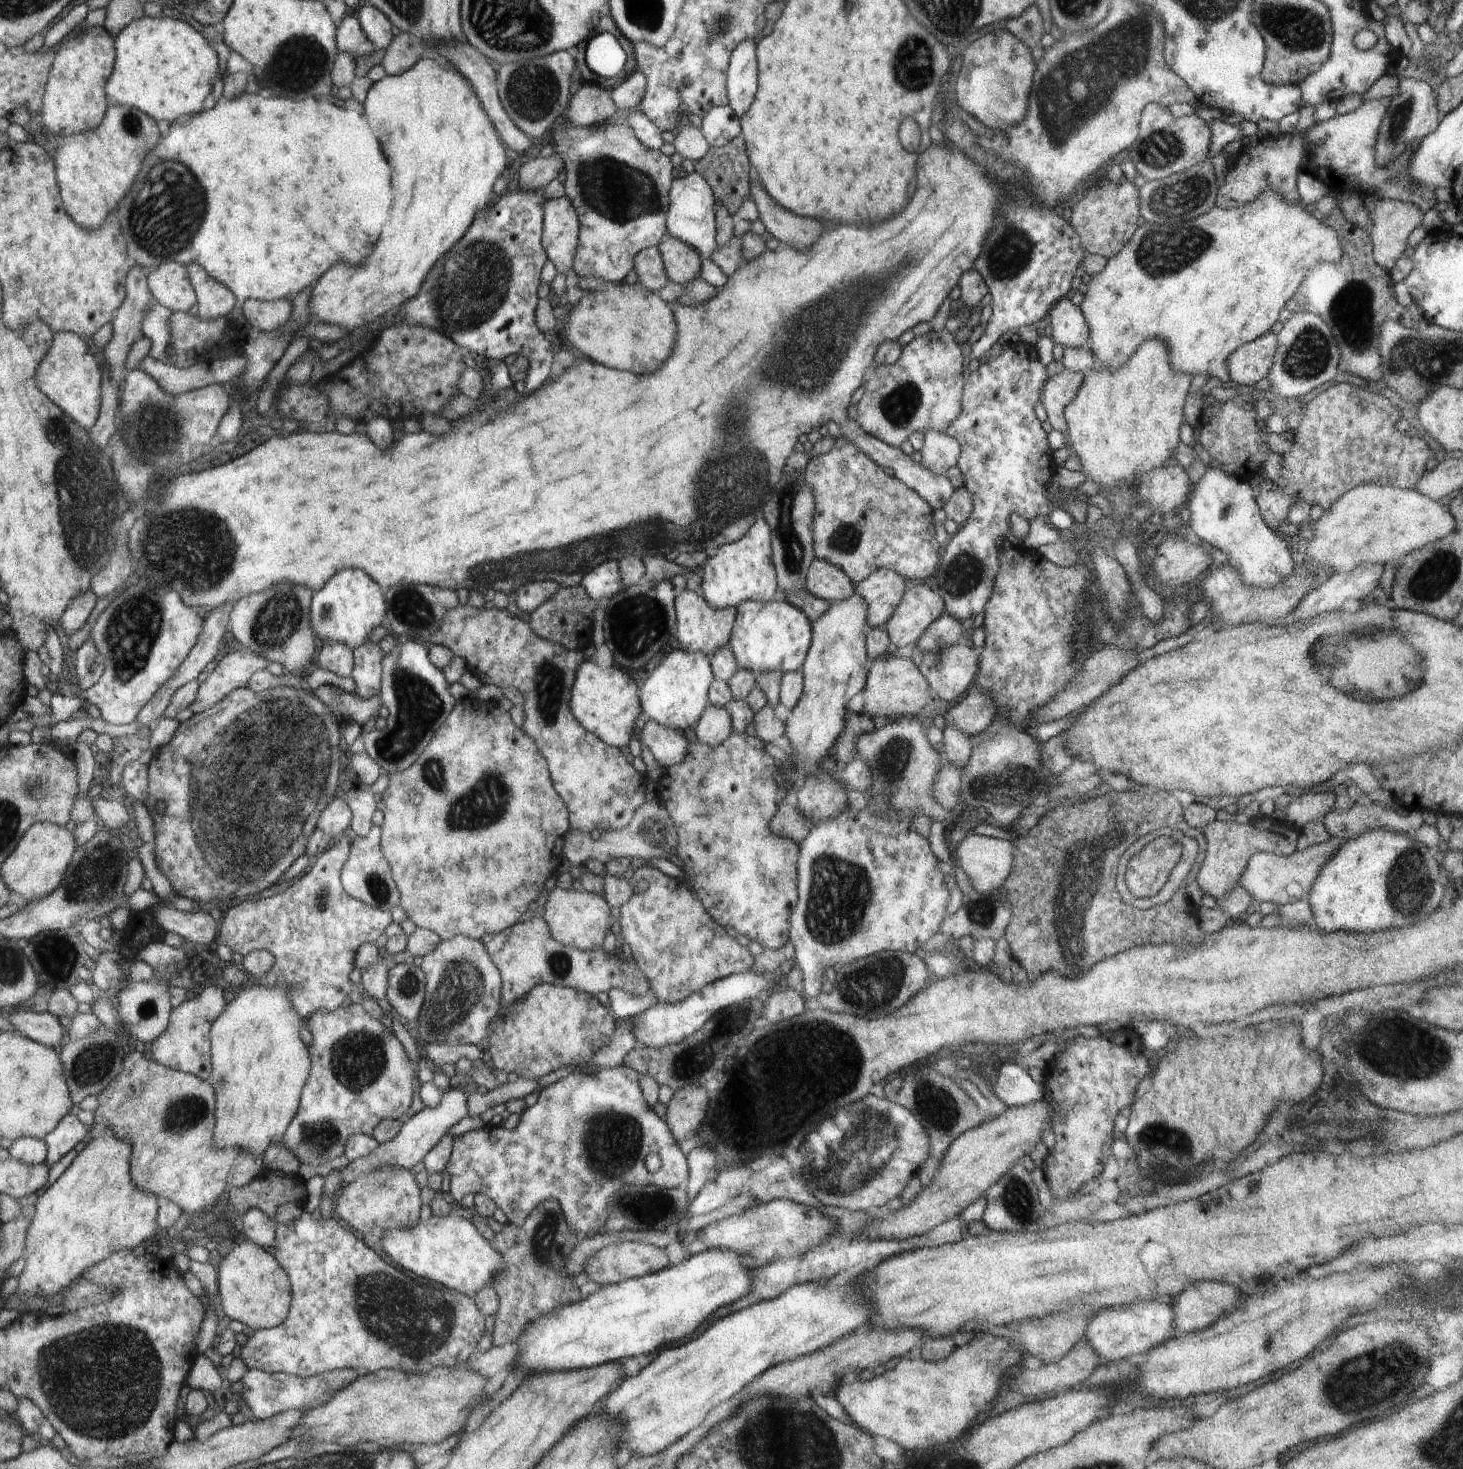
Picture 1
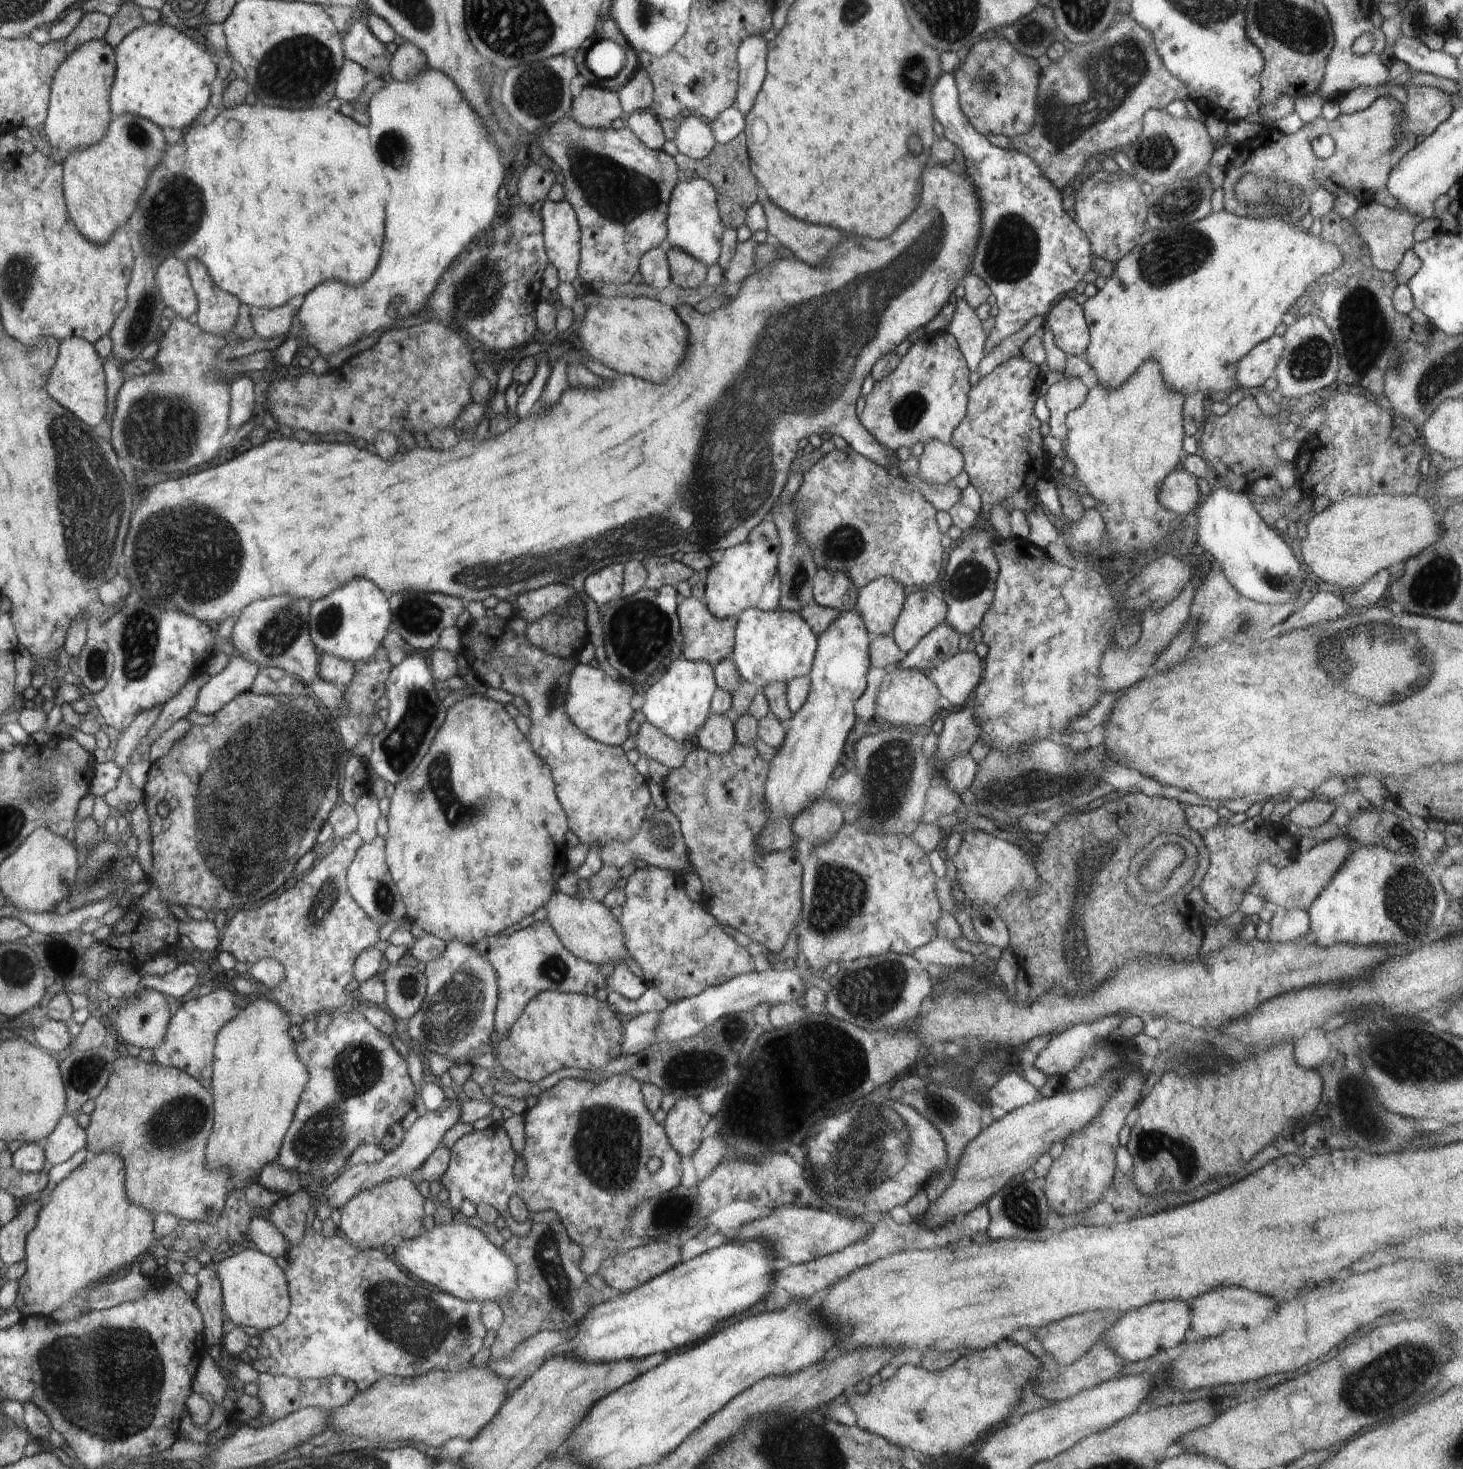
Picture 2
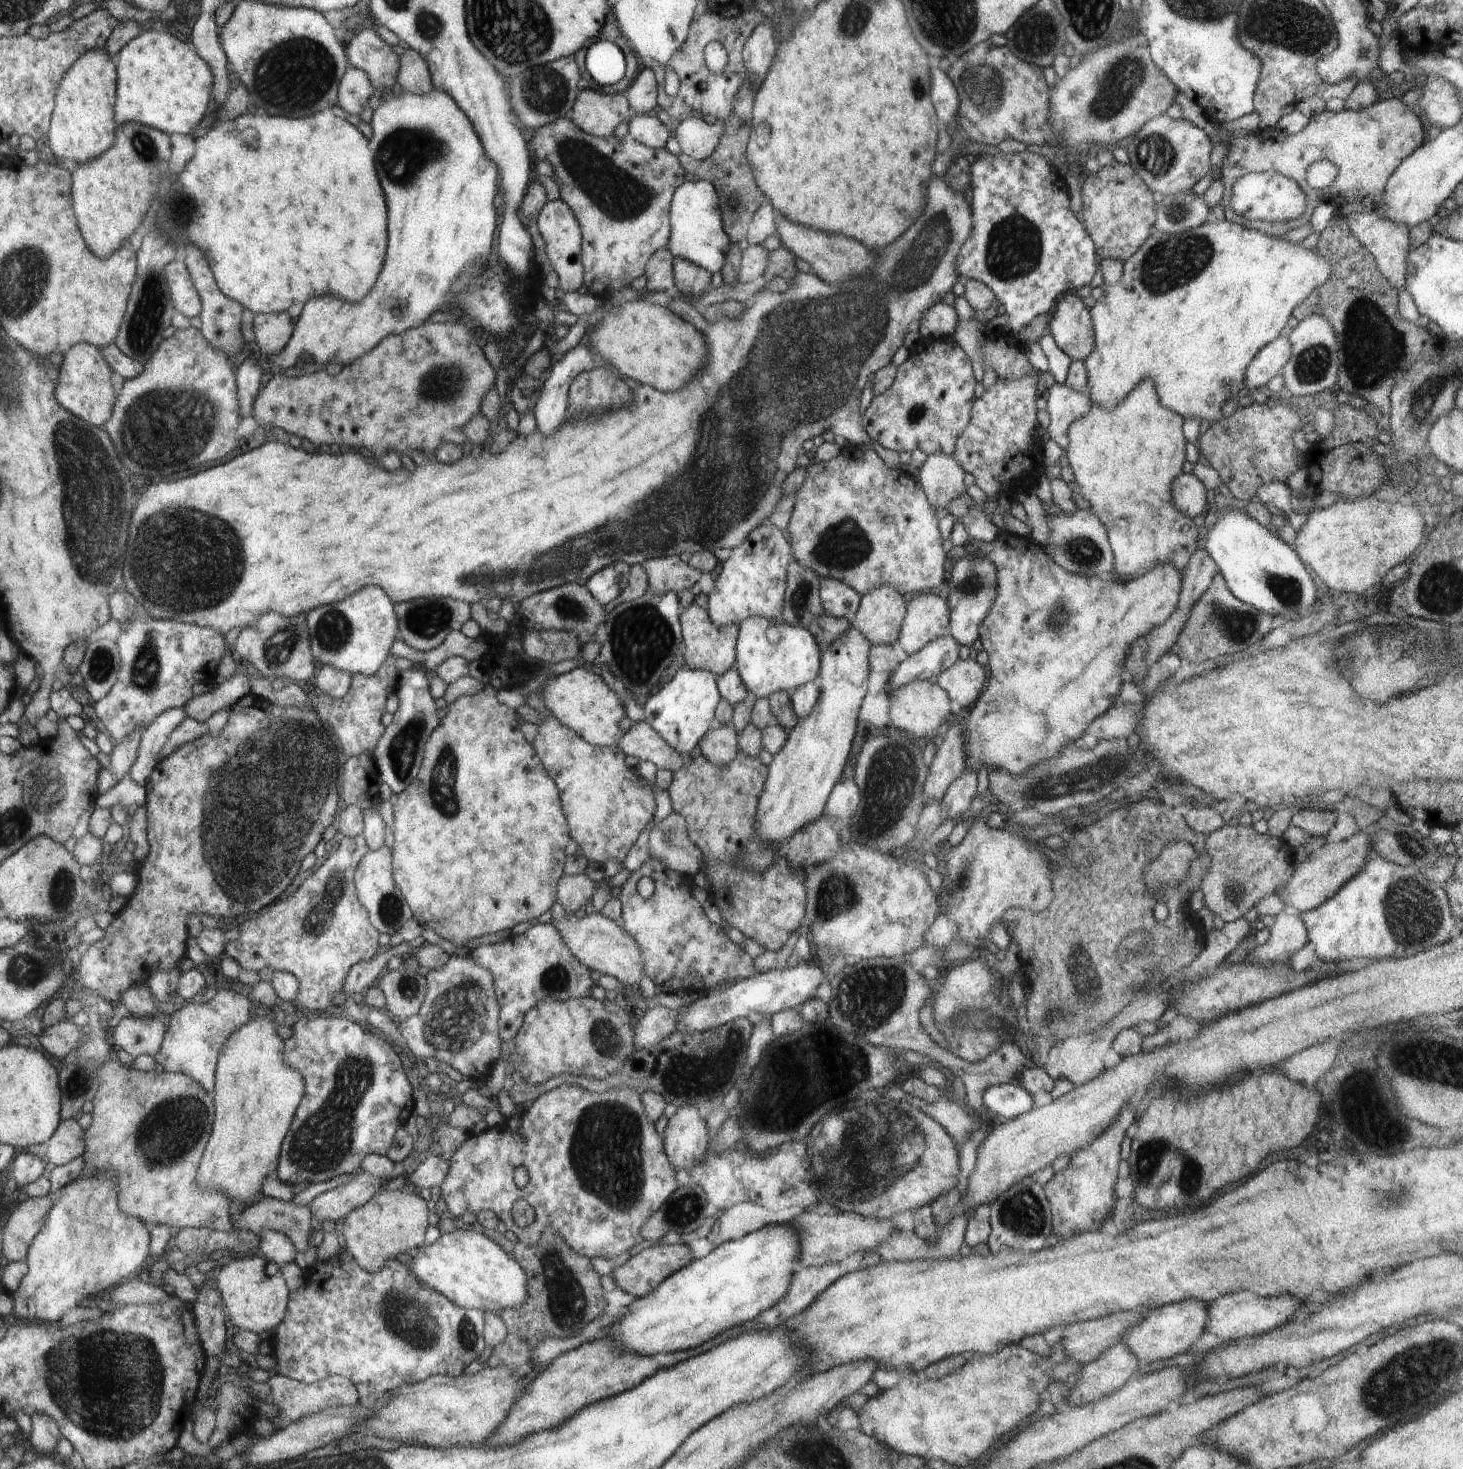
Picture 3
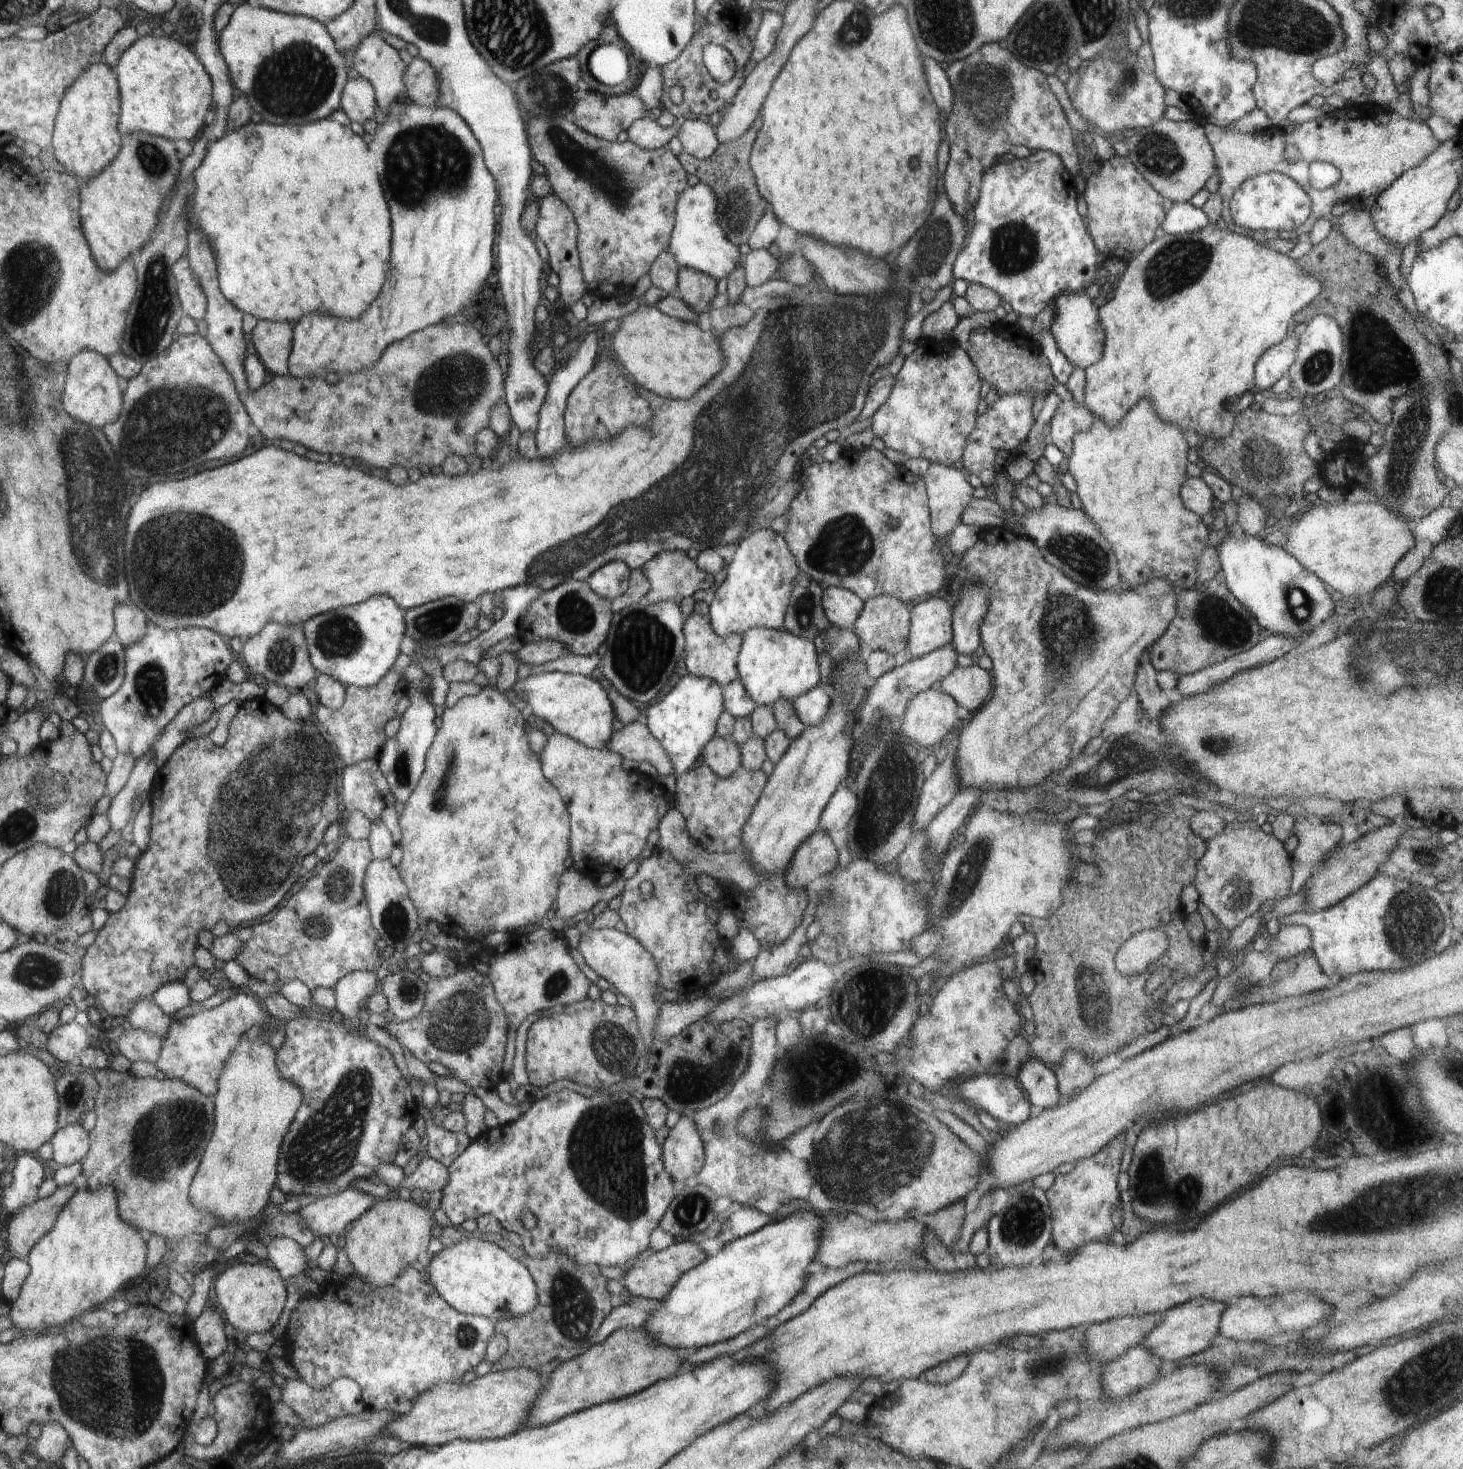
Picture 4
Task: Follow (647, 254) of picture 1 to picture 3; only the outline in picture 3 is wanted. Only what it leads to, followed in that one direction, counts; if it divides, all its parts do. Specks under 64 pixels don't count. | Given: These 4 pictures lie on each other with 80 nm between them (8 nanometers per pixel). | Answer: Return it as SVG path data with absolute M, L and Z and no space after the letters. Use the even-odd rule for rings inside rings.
M666 248L656 252L647 264L647 285L648 289L672 291L675 286L674 275L674 254Z

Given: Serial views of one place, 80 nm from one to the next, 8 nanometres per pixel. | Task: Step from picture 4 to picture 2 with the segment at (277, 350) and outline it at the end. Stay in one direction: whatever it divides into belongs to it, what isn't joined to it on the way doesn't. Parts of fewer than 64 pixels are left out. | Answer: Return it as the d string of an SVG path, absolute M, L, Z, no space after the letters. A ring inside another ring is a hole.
M290 303L283 307L267 309L264 307L250 307L251 321L258 336L264 340L278 338L286 334L292 326L292 318L297 312Z

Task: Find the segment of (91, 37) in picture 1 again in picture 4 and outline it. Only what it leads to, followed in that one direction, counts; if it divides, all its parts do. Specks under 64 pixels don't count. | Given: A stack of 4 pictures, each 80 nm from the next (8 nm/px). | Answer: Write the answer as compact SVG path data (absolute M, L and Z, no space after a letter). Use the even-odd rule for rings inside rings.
M104 62L92 65L63 96L55 120L52 146L56 160L66 172L72 170L80 184L99 175L122 151L122 134L119 132L121 110L118 77Z

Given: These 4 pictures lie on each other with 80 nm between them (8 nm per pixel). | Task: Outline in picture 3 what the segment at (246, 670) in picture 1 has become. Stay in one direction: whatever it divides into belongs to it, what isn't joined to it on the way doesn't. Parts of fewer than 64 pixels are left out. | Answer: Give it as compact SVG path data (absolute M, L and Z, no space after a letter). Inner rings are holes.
M240 663L234 677L224 683L218 684L216 689L209 693L196 695L184 707L185 715L191 719L204 723L212 714L233 705L245 694L251 692L250 680L245 672L245 665Z

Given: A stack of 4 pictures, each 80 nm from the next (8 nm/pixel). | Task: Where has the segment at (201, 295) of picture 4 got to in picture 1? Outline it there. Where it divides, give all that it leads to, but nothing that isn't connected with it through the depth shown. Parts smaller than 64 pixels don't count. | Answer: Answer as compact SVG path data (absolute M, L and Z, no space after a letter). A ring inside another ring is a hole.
M172 260L147 275L147 285L158 304L188 313L198 300L187 267Z

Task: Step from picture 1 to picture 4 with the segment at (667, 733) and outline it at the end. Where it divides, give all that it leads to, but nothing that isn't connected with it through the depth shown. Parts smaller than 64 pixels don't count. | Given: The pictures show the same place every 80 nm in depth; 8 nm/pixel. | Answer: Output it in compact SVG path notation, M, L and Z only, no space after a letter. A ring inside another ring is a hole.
M642 720L624 725L622 729L616 731L611 736L607 749L618 753L626 760L650 762L662 778L675 774L674 762L668 756L668 752Z

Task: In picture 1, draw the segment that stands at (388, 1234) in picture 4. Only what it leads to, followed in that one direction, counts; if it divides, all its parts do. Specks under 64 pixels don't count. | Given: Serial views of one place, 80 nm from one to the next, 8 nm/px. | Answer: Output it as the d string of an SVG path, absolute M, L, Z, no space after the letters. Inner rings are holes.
M386 1166L359 1176L351 1185L342 1187L335 1200L335 1211L344 1223L360 1234L370 1234L370 1240L381 1240L387 1231L416 1226L420 1210L422 1202L415 1172L399 1167Z

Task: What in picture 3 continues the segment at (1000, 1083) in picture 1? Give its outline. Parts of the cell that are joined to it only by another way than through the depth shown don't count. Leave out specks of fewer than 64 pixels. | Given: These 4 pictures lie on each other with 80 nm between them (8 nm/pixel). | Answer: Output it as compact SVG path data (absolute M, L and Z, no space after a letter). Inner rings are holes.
M1019 1080L985 1088L983 1103L986 1110L1000 1120L1014 1120L1030 1112L1033 1107L1031 1094Z

